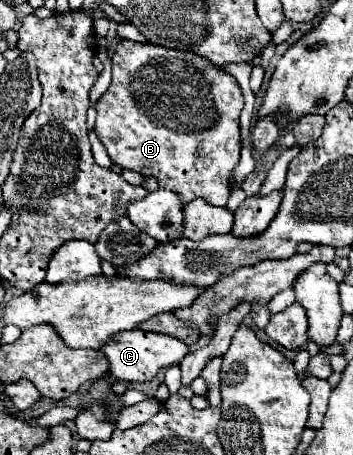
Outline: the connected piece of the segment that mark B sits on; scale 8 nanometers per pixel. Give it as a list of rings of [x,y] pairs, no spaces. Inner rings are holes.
[[[123,39],[113,53],[113,81],[95,109],[95,133],[115,165],[137,171],[143,177],[155,177],[161,189],[177,193],[183,203],[201,197],[211,205],[225,207],[231,191],[231,171],[239,163],[241,151],[239,113],[243,109],[243,95],[235,77],[223,73],[197,53]]]

